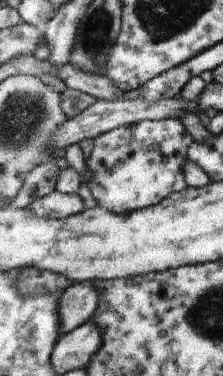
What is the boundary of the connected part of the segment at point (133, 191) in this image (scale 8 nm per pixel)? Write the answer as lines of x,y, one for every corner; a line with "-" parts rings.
175,116
120,126
94,138
94,147
86,164
93,176
86,184
97,207
115,214
135,212
155,206
163,198
187,188
183,166
193,141
181,119

